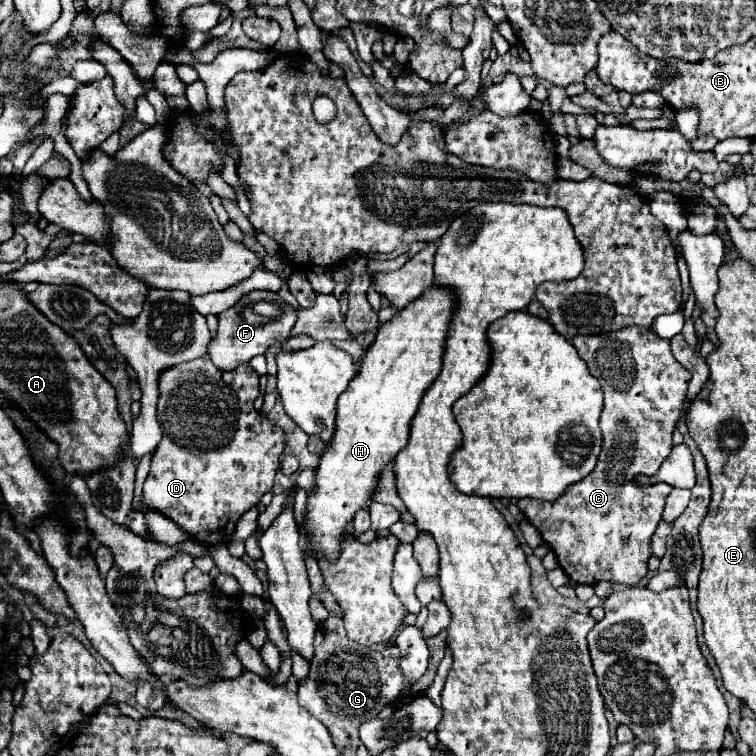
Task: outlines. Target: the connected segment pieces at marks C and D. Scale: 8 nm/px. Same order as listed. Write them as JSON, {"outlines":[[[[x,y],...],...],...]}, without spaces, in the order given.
{"outlines":[[[[631,326],[603,336],[573,336],[571,342],[577,348],[579,356],[587,362],[589,372],[597,380],[605,380],[601,382],[605,406],[599,418],[599,426],[603,432],[603,448],[595,470],[579,484],[571,484],[571,488],[559,500],[547,502],[523,498],[517,502],[517,508],[527,516],[527,520],[541,532],[543,540],[553,548],[559,566],[565,570],[573,584],[597,584],[601,580],[637,584],[649,572],[647,560],[651,556],[651,536],[657,524],[661,522],[665,498],[673,488],[661,482],[651,488],[637,488],[631,484],[631,480],[635,474],[655,476],[661,462],[669,456],[673,448],[671,434],[683,414],[689,372],[675,360],[669,340],[657,336],[651,328]]],[[[207,354],[171,366],[159,376],[157,422],[161,424],[163,440],[151,458],[151,470],[143,486],[143,502],[171,518],[193,540],[205,544],[227,544],[231,540],[227,536],[233,534],[241,514],[251,506],[257,506],[259,498],[273,488],[279,470],[279,456],[285,446],[285,434],[267,418],[259,416],[253,406],[257,396],[259,374],[249,364],[243,364],[233,372],[221,372]]]]}

